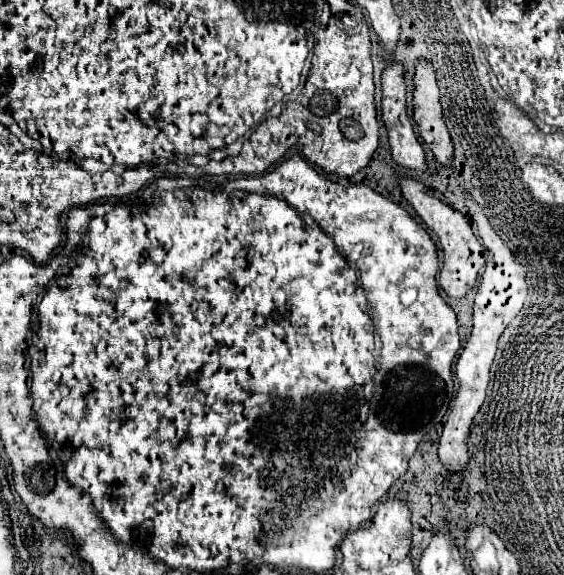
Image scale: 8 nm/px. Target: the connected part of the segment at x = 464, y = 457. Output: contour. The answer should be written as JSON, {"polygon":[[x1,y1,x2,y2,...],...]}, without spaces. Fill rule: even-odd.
{"polygon":[[466,195,466,207,470,209,474,223,478,225,478,233,480,233,484,245,490,249,490,259,486,263,486,269,484,269,484,275,482,275,482,281,478,285,476,299,474,299,472,335,470,335,462,355,458,357,458,365,456,365,456,377,458,377,460,389,458,389,458,395,454,397,454,401,450,405,450,413,448,413,448,419,444,423,444,431,440,435,440,445,438,445,440,463,452,475,462,475,466,471,466,465,470,461,470,455,466,449,470,425,472,425,474,415,478,413,478,409,482,407,482,403,486,399,486,387,490,381,490,365,492,365,496,349,498,349,498,339,500,339,502,331,506,329,506,325,522,309,524,299,526,299,526,291,528,291,526,269,518,263,518,259,510,251,510,247,492,229,492,225,488,223,488,217,484,215,484,209,470,195]]}

